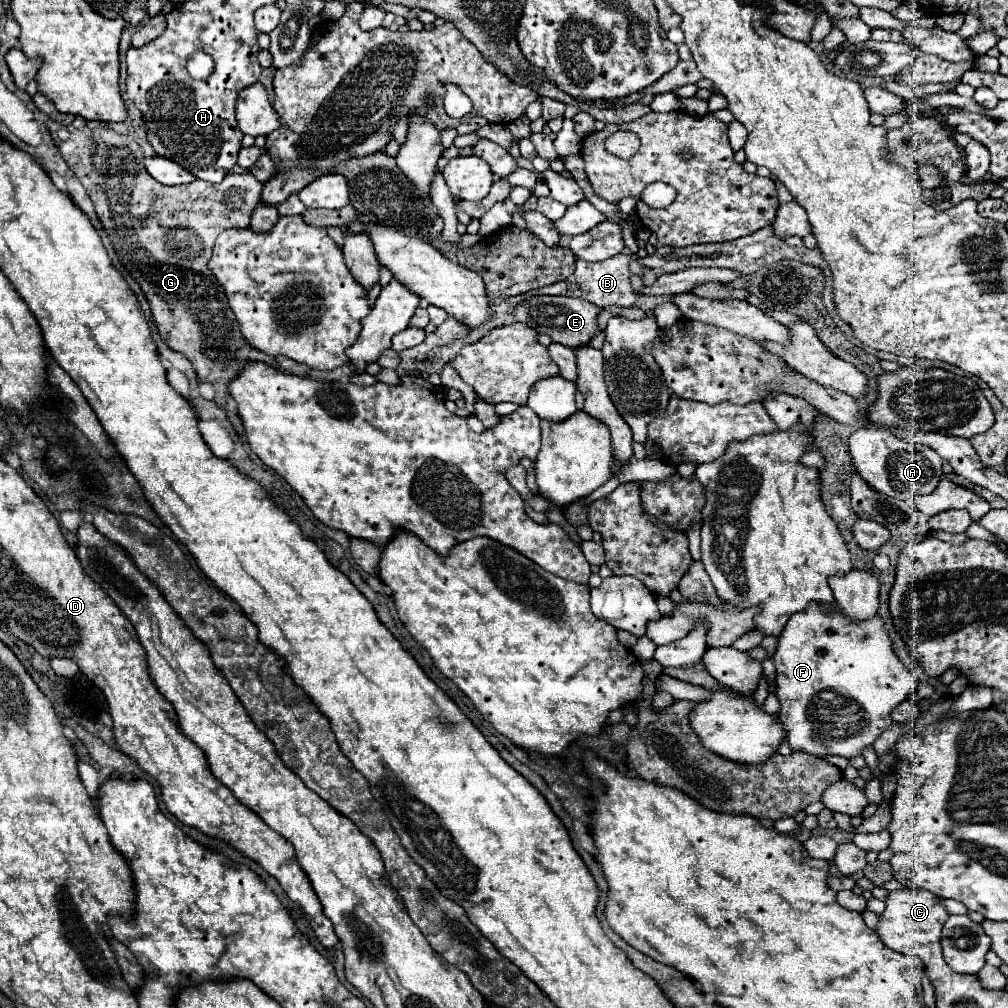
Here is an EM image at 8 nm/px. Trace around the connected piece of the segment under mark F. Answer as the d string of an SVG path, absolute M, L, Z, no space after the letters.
M810 603L804 611L792 615L792 619L786 623L784 631L782 631L780 637L778 637L778 649L776 649L774 657L772 657L772 661L774 661L774 665L776 665L776 685L778 685L776 695L778 695L778 701L780 701L780 705L782 705L782 709L780 709L780 713L778 713L778 719L780 719L780 723L784 725L784 729L786 729L786 733L788 733L788 743L790 743L792 749L796 749L796 751L808 751L808 753L812 753L812 755L816 755L816 757L822 757L822 755L842 755L842 757L848 757L848 759L850 759L850 757L860 755L864 747L872 745L872 743L876 741L876 737L892 725L890 711L892 711L896 705L900 705L902 701L906 701L908 695L916 689L916 677L914 677L912 671L908 671L908 669L904 667L904 663L894 655L892 641L890 641L886 629L884 629L884 625L882 625L882 619L880 619L878 615L874 615L872 619L862 621L862 623L852 623L852 621L848 621L836 607L834 607L832 613L824 613L820 605Z

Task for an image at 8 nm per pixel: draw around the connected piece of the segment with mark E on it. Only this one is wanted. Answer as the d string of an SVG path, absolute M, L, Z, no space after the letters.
M540 295L540 297L526 297L526 301L522 301L514 309L514 317L516 317L516 321L534 327L538 333L550 335L554 343L576 349L576 347L580 347L580 343L590 343L590 339L600 333L600 327L598 327L600 311L602 309L598 309L594 303L584 301L584 299Z

